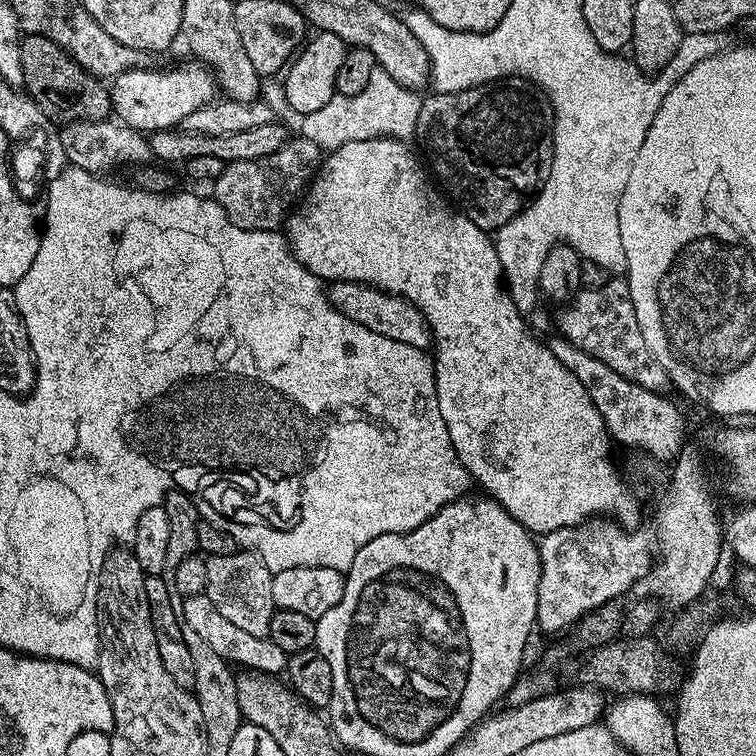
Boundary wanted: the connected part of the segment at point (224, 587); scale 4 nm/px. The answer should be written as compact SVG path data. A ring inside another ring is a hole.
M238 550L234 554L222 554L221 556L209 556L205 559L206 564L206 595L214 606L218 606L218 614L234 626L239 626L241 630L246 630L246 634L267 637L270 630L272 615L278 610L274 602L274 590L272 589L272 572L262 562L262 558L251 550Z

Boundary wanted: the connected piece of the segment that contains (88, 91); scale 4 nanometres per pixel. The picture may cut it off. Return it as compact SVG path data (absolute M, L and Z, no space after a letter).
M25 35L20 42L20 65L24 75L23 91L31 96L39 106L40 111L45 112L49 120L57 125L69 124L72 120L106 120L112 112L112 93L109 85L101 77L92 76L78 62L72 60L72 56L62 46L58 46L50 38L45 36Z

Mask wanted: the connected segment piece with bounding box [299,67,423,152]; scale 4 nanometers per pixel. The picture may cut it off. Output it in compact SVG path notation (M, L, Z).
M380 67L370 74L366 90L356 96L335 94L322 107L301 117L301 137L329 152L341 148L347 142L366 141L372 137L390 137L407 141L417 128L418 112L423 97L415 90L395 82L394 78Z

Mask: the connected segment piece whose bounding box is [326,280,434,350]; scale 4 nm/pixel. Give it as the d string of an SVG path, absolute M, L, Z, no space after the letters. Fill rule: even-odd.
M334 280L327 285L328 302L358 326L366 326L366 330L374 330L374 334L382 334L382 338L394 338L394 342L406 342L406 346L414 346L425 350L433 347L432 331L426 318L405 296L398 296L395 292L383 292L381 288L372 288L369 284L361 284L359 280Z

